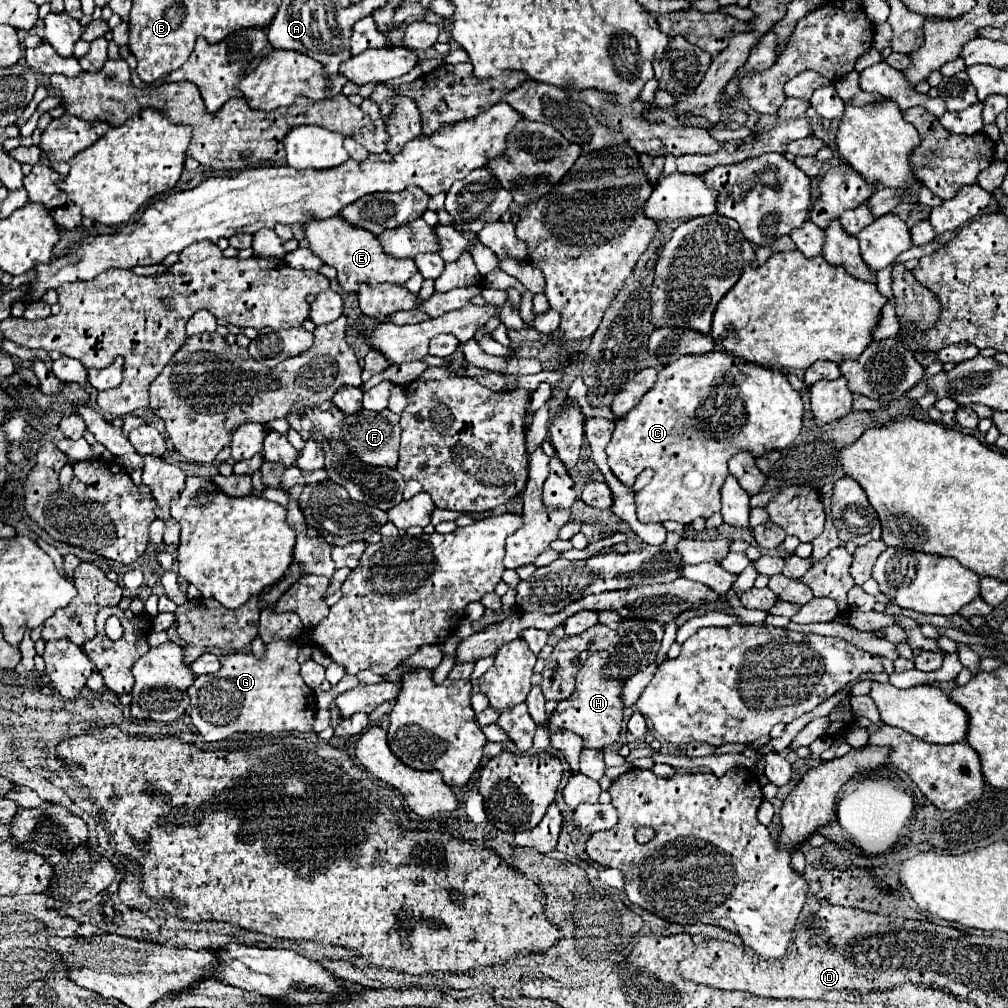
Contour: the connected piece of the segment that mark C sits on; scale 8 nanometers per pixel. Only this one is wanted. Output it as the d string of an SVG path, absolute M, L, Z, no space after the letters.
M725 350L691 356L685 354L667 364L659 372L655 386L641 398L641 402L627 416L615 422L615 432L607 446L607 462L611 472L627 488L633 488L637 474L645 468L655 472L653 480L643 490L635 492L637 518L641 522L675 520L687 526L699 516L709 518L713 512L721 510L719 490L729 474L727 460L735 452L751 450L753 456L761 456L769 450L787 448L801 432L801 418L801 394L789 384L783 372L745 362Z

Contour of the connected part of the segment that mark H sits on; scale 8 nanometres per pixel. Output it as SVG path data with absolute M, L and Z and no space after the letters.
M593 652L587 662L577 672L577 688L571 694L569 700L563 700L557 704L555 712L549 716L549 728L553 730L571 730L579 734L585 740L585 748L603 750L605 746L611 746L619 738L621 722L623 722L623 700L621 690L625 682L621 678L605 678L605 666L609 664L609 654L605 652Z

